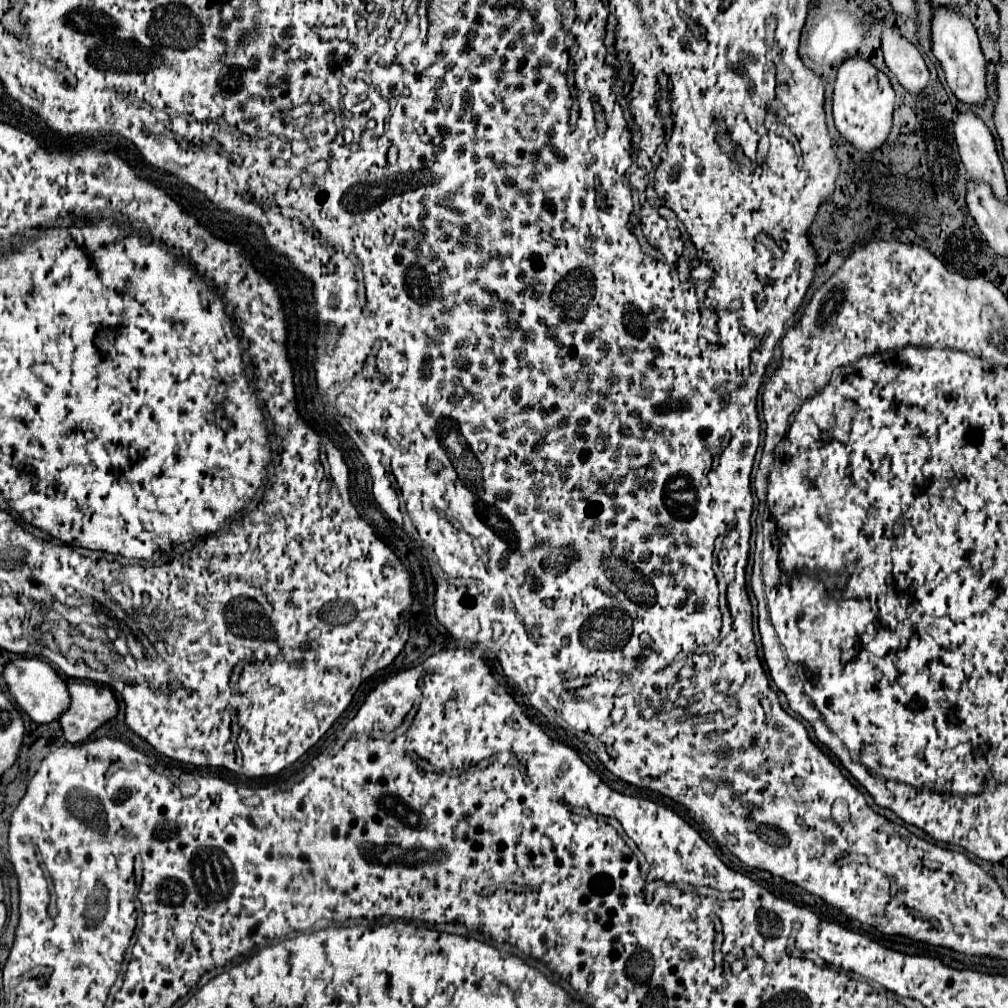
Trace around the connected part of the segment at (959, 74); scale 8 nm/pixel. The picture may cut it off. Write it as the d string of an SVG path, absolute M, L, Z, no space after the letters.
M931 4L933 20L931 20L931 52L943 68L945 80L957 100L965 104L983 104L985 102L985 58L979 48L977 32L971 20L955 10L945 6Z

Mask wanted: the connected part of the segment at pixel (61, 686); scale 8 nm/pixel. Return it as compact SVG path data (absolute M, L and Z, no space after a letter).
M17 658L11 664L5 666L5 682L9 686L11 696L19 704L21 710L29 714L29 718L35 724L49 724L57 720L67 708L69 708L69 692L67 692L67 682L55 672L55 668L39 658Z

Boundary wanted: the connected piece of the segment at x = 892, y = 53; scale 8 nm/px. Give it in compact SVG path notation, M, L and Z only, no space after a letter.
M897 26L883 30L881 50L887 68L897 76L901 86L911 94L921 94L929 82L929 70L919 50L899 32Z

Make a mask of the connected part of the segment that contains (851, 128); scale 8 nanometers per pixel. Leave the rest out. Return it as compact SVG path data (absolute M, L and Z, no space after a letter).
M847 58L837 70L833 90L833 118L839 134L849 140L861 152L873 152L879 148L893 126L893 102L895 92L889 78L881 78L881 72L863 58Z

